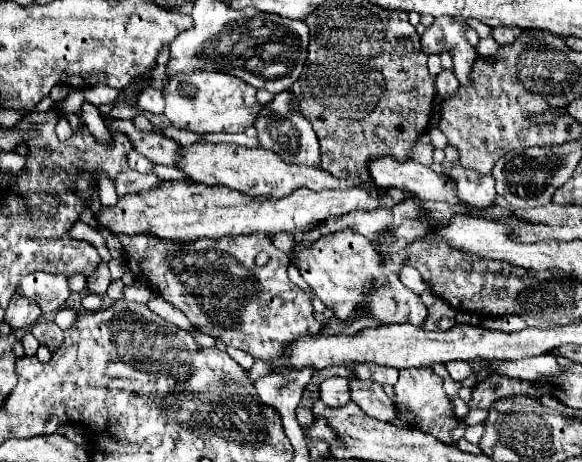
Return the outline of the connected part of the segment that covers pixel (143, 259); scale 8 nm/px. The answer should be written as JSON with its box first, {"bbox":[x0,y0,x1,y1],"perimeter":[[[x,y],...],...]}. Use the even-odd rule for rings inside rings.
{"bbox":[116,231,320,361],"perimeter":[[[254,231],[252,235],[236,235],[224,239],[206,239],[184,245],[176,251],[166,251],[166,241],[152,239],[152,235],[116,235],[122,243],[122,255],[130,269],[130,273],[146,285],[154,295],[164,297],[168,303],[178,307],[188,321],[200,329],[202,333],[210,333],[218,325],[218,339],[226,345],[242,349],[250,353],[254,359],[274,361],[284,353],[284,343],[292,343],[300,335],[316,335],[320,329],[320,321],[314,317],[314,307],[310,295],[306,295],[300,287],[296,287],[288,275],[288,257],[278,251],[270,239]],[[266,251],[270,255],[266,265],[256,265],[256,255]]]}

